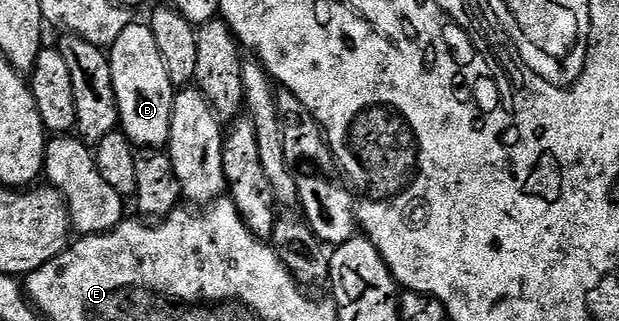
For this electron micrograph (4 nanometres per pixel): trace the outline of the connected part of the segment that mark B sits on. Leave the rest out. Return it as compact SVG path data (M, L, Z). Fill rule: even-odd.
M134 23L114 39L108 53L114 95L120 112L119 128L132 140L133 146L163 150L170 135L172 104L178 89L172 84L170 71L158 52L151 24Z

